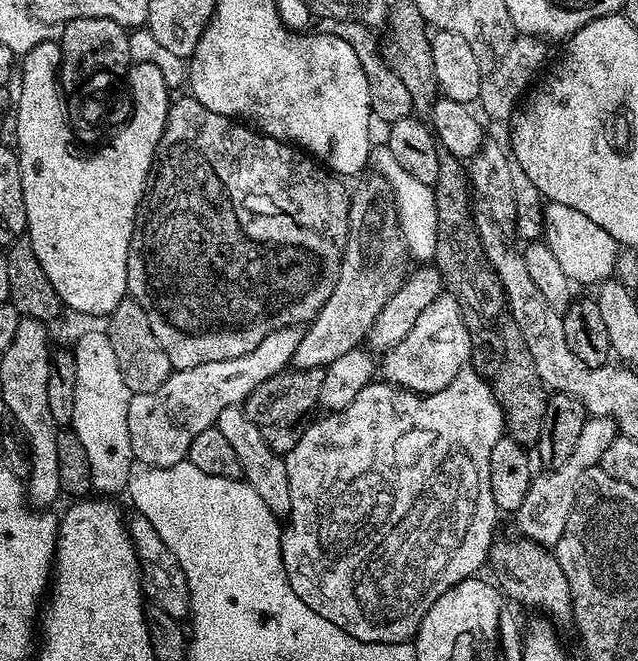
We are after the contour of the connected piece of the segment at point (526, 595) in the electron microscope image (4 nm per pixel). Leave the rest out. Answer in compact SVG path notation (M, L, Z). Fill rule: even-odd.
M512 540L499 541L490 553L491 567L501 568L508 572L508 581L502 584L502 591L509 601L521 600L524 604L541 604L553 624L566 626L572 624L572 595L570 582L566 582L566 574L562 574L562 566L551 551L532 550L529 556L524 556L520 548ZM544 552L544 553L540 553Z

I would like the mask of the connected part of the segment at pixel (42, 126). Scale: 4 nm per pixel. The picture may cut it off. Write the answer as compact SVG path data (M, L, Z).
M47 40L23 53L18 68L20 101L17 99L14 104L18 120L15 149L22 170L22 198L26 198L26 239L32 243L38 266L50 278L50 286L54 286L65 309L107 318L128 296L126 272L100 272L100 264L68 264L68 232L92 232L92 236L132 232L148 171L152 169L152 159L166 126L170 89L162 82L157 68L133 63L126 75L132 80L132 88L136 88L136 120L128 124L128 132L112 148L88 156L88 152L80 152L72 144L72 136L64 128L64 116L60 116L54 78L61 68L56 40Z

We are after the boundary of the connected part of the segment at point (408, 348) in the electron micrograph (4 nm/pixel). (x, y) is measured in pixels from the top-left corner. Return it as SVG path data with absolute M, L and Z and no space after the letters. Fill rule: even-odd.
M442 294L418 314L418 322L410 334L382 356L382 376L387 383L395 384L408 392L427 394L437 392L450 382L469 363L472 354L472 335L464 321L464 312L450 294ZM384 360L384 364L383 364Z

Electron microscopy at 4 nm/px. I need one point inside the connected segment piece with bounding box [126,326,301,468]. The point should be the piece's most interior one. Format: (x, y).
(161, 423)

